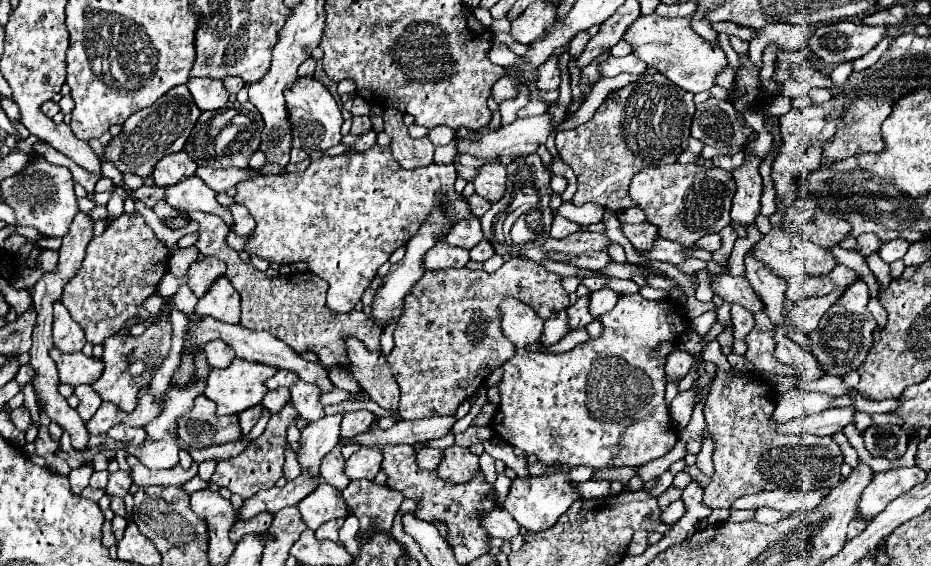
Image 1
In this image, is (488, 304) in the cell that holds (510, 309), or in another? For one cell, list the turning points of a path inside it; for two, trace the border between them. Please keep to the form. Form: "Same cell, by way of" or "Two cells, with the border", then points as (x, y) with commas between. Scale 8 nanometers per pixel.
Two cells, with the border (516, 349), (501, 330), (500, 305), (506, 299), (516, 298), (523, 304), (528, 304), (531, 308), (534, 308), (537, 316), (540, 316), (544, 321)

